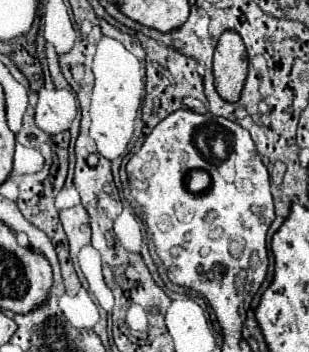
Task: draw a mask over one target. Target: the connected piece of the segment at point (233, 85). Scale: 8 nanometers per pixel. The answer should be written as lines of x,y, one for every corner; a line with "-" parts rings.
225,30
213,54
215,88
227,102
237,102
247,78
247,50
235,30

